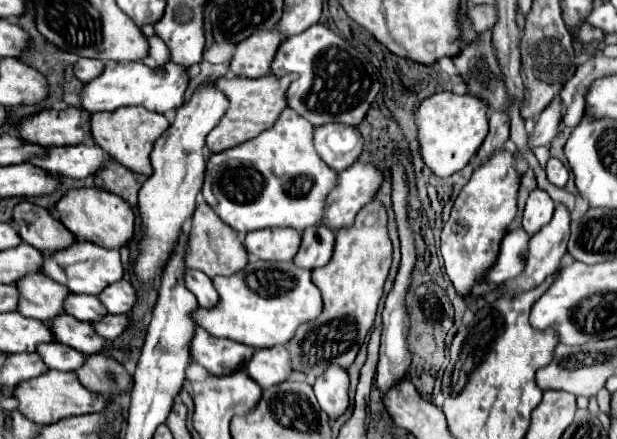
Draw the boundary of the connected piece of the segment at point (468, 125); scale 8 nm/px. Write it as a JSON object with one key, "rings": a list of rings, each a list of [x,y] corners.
{"rings":[[[452,91],[436,93],[422,101],[416,111],[418,123],[418,141],[422,145],[422,159],[438,177],[450,177],[456,171],[462,171],[470,157],[480,149],[484,137],[488,135],[488,107],[484,101],[472,95],[456,95]]]}

